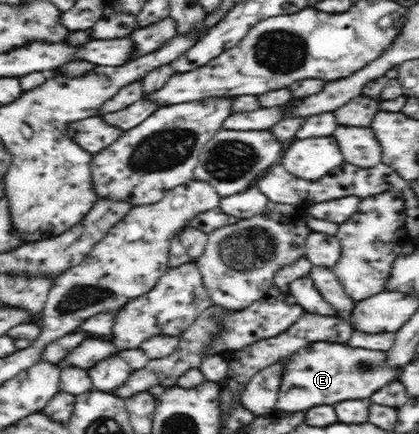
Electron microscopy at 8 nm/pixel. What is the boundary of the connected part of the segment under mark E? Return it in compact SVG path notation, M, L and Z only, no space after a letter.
M326 341L305 345L289 357L283 367L276 410L303 412L315 406L333 406L337 401L370 399L381 387L400 377L401 369L387 362L387 352L331 344Z

